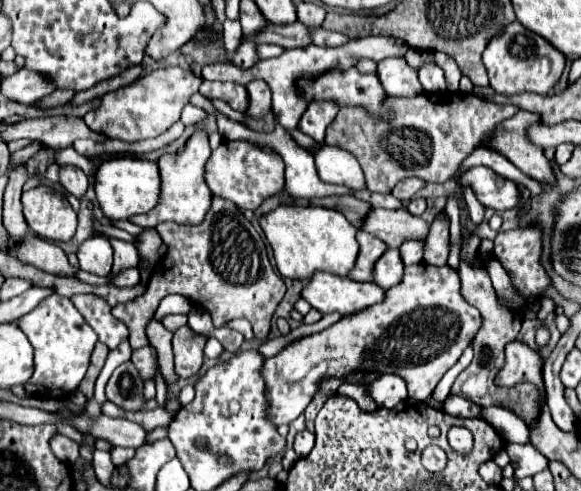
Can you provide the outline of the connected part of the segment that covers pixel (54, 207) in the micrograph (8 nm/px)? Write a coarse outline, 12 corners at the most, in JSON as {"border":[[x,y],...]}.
{"border":[[47,185],[25,191],[27,225],[41,239],[67,243],[77,213]]}

